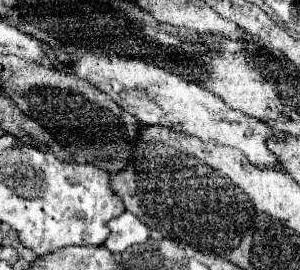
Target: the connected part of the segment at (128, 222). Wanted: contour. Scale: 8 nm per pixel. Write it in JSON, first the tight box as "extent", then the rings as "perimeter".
{"extent":[105,212,149,254],"perimeter":[[[123,212],[121,216],[113,218],[107,226],[109,226],[111,234],[105,240],[105,246],[113,254],[123,252],[125,248],[129,248],[133,244],[143,244],[149,238],[149,226],[143,224],[139,218],[135,218],[129,212]]]}

